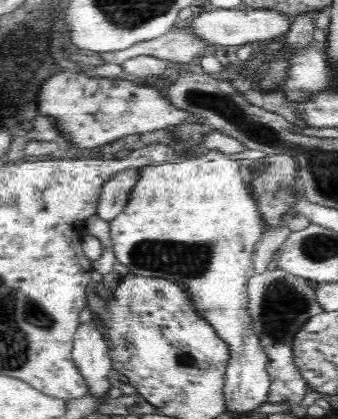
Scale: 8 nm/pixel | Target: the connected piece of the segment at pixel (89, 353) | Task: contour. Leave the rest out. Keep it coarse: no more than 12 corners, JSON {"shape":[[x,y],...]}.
{"shape":[[93,320],[78,325],[71,358],[93,397],[114,369]]}

